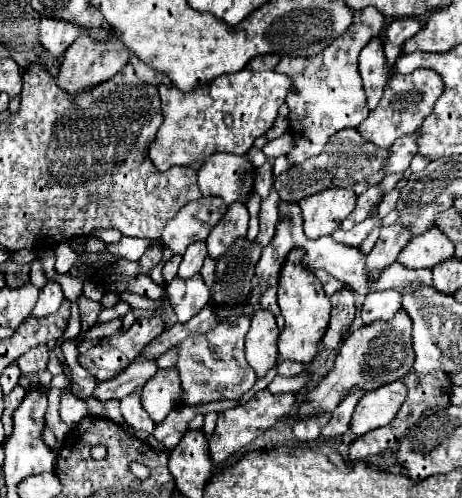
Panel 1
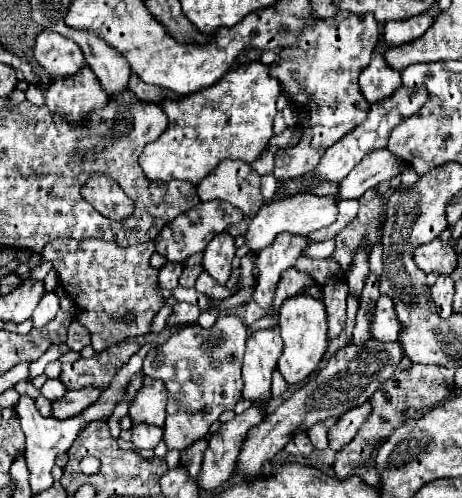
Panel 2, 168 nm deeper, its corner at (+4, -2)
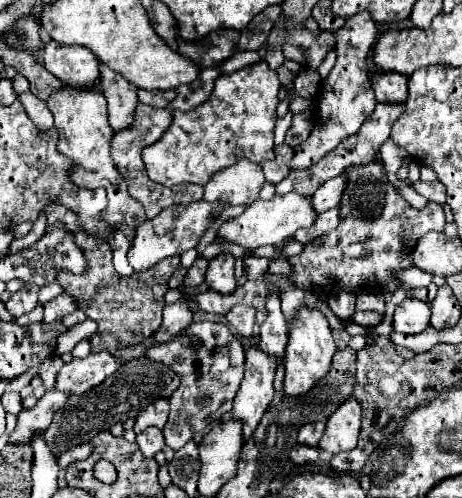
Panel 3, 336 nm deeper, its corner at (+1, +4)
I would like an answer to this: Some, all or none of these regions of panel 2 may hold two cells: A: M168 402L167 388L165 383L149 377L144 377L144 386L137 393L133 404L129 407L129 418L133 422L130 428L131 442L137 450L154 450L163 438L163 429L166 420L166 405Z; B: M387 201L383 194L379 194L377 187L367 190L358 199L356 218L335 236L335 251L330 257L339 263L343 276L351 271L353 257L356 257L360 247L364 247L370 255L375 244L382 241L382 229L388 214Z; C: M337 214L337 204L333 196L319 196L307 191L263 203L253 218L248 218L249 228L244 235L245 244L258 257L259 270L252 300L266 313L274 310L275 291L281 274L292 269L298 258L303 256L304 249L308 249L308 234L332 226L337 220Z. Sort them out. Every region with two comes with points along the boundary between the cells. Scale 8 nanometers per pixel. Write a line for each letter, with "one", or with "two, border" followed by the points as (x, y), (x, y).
A: two, border (133, 425), (146, 423), (158, 426), (161, 429)
B: one
C: two, border (305, 237), (293, 232), (283, 231), (270, 244), (255, 254)

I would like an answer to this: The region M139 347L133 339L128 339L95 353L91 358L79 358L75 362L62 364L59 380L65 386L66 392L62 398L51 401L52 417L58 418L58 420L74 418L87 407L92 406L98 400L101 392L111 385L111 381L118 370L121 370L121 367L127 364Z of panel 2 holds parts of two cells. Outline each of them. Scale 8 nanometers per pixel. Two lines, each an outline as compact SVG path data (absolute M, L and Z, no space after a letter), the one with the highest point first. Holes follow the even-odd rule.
M128 339L95 353L91 358L79 358L75 362L62 364L59 380L66 390L93 386L104 391L139 347L133 339Z
M87 386L81 390L66 390L62 398L51 401L52 417L66 420L66 418L78 416L98 400L101 392L99 388L93 386Z

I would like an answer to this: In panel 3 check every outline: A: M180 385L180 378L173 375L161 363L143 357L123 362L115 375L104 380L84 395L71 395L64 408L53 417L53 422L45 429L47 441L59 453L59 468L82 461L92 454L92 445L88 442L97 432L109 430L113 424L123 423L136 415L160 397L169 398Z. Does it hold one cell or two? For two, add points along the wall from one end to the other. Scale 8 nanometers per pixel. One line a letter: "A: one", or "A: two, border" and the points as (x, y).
A: two, border (87, 442), (71, 445), (59, 453)

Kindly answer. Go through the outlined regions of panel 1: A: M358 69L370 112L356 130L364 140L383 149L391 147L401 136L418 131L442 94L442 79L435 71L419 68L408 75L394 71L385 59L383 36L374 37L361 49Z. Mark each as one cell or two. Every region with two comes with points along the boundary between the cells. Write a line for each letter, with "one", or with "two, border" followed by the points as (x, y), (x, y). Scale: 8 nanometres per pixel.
A: two, border (394, 71), (384, 85), (380, 100), (370, 111)

